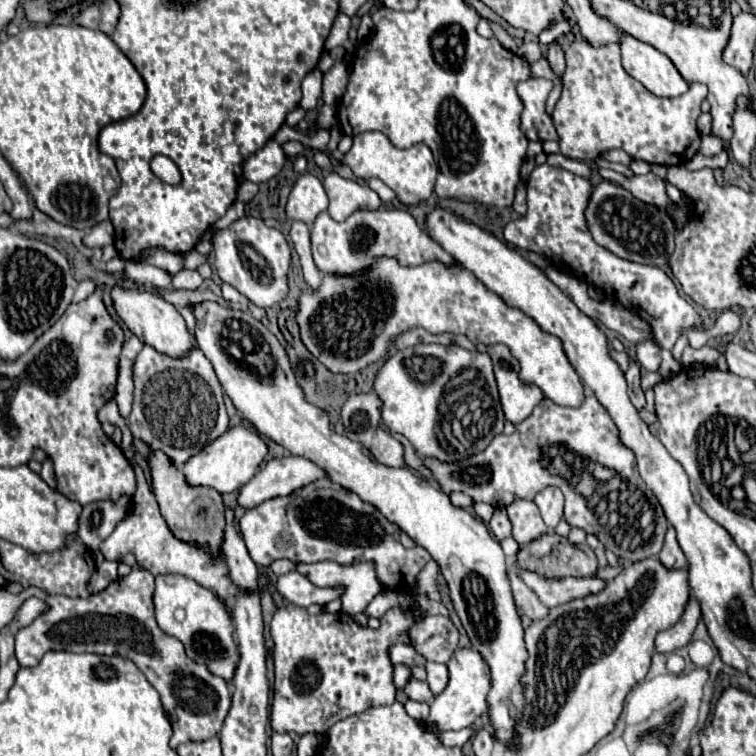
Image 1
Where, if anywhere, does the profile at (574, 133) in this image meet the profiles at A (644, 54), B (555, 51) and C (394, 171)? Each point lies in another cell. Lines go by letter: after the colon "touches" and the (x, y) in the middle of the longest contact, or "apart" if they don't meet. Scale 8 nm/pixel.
A: touches (642, 83)
B: touches (565, 63)
C: apart

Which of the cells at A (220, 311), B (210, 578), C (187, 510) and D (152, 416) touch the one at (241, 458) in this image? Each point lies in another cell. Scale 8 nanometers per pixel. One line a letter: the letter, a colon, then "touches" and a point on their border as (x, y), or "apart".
A: touches (258, 433)
B: apart
C: touches (199, 485)
D: touches (204, 446)

